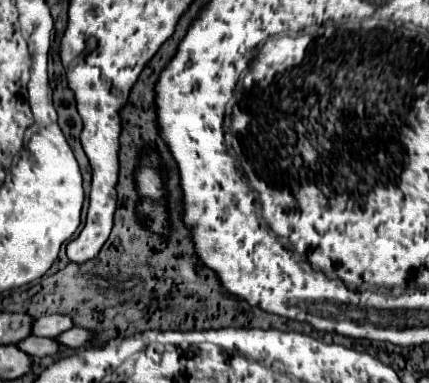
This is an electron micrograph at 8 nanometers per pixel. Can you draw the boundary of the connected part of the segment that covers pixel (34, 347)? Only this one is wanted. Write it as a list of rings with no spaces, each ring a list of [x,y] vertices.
[[[30,335],[28,339],[22,339],[20,343],[16,343],[16,347],[20,351],[24,351],[26,355],[30,355],[32,359],[60,353],[60,345],[54,339],[42,339],[42,337],[34,337],[34,335]]]

